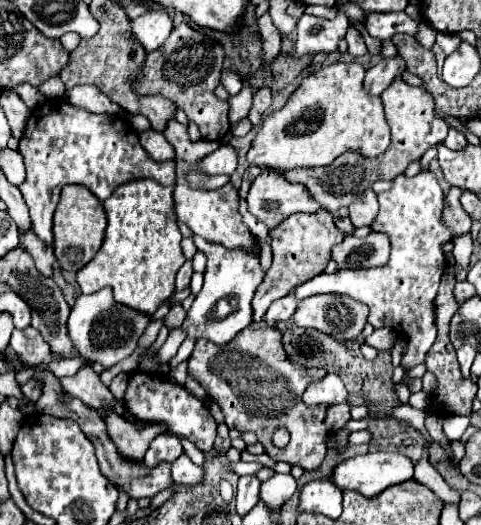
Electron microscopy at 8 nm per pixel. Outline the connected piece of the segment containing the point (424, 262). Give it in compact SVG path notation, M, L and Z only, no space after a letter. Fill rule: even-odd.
M419 172L415 178L397 176L393 186L379 196L379 214L371 228L375 232L387 232L391 240L391 258L385 266L369 269L341 269L333 274L319 274L309 282L299 284L291 294L297 300L315 294L343 294L361 300L369 306L367 322L375 328L387 326L397 330L409 344L403 354L401 366L413 368L423 364L427 350L437 337L433 324L431 302L437 296L439 280L447 268L441 246L451 240L451 232L441 224L443 190L437 184L433 172Z

